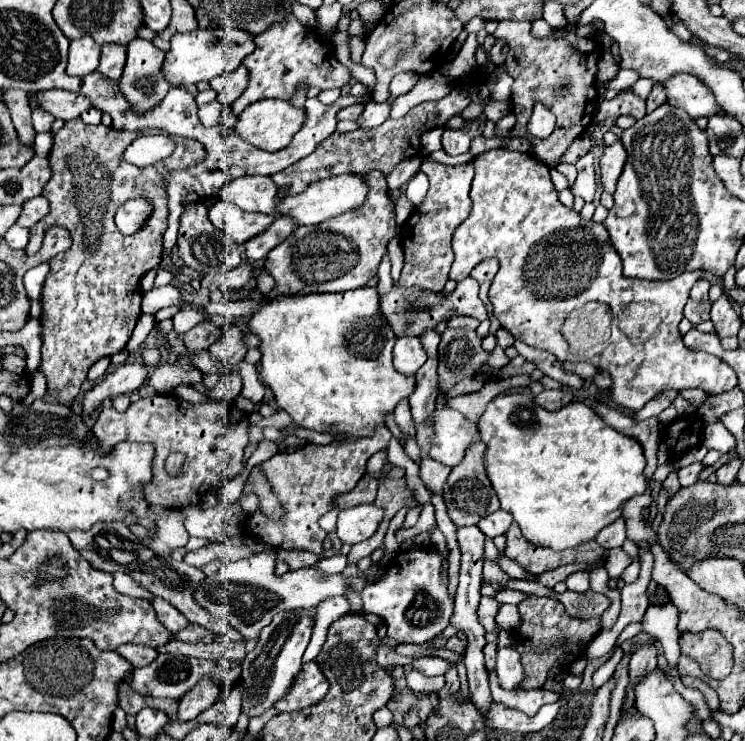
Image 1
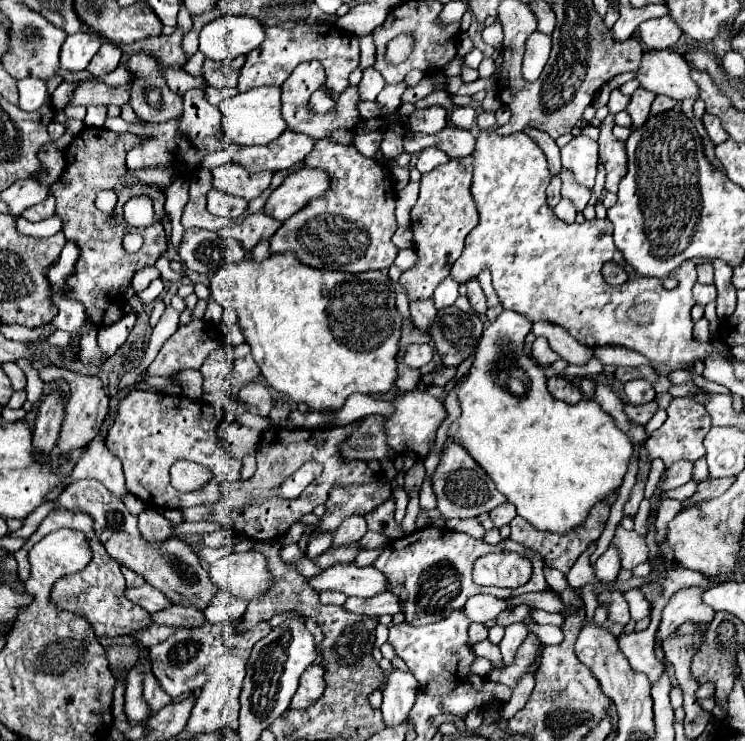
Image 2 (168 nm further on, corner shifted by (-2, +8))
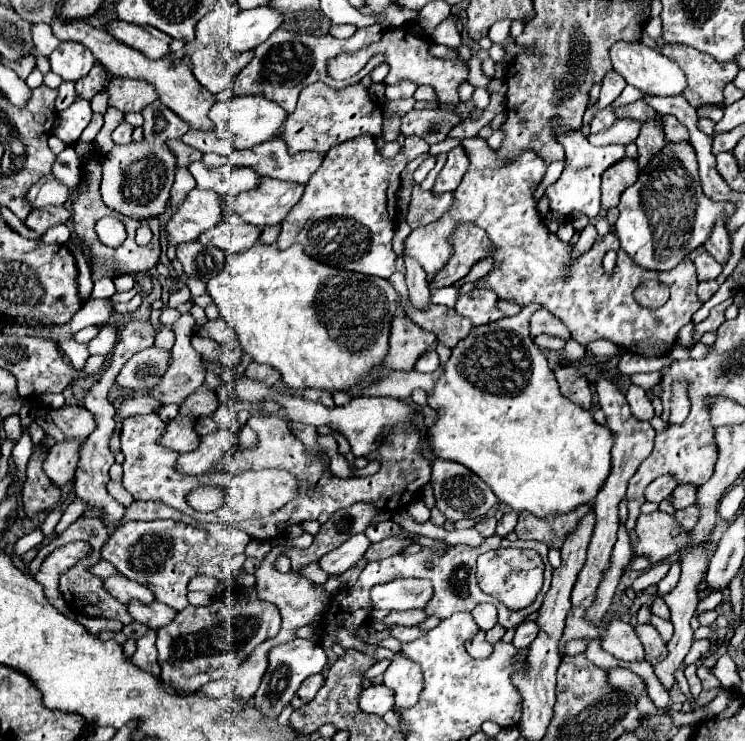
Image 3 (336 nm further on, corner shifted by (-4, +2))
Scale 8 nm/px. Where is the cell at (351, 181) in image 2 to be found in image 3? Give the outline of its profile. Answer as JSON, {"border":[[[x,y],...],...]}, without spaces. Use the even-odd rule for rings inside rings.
{"border":[[[368,134],[332,146],[324,154],[320,170],[308,180],[304,196],[284,218],[278,248],[286,250],[296,242],[308,256],[328,266],[390,278],[396,272],[398,256],[392,250],[396,214],[388,212],[388,196],[400,188],[400,172],[412,160],[410,156],[422,156],[428,150],[428,142],[420,136],[406,136],[404,148],[394,158],[380,156]]]}

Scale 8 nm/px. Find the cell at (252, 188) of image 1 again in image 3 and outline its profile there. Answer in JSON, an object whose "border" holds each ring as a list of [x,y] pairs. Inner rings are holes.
{"border":[[[192,162],[188,170],[196,180],[196,188],[212,190],[218,192],[220,196],[248,192],[260,184],[260,176],[252,168],[236,166],[230,162],[220,168],[208,168],[202,162]]]}

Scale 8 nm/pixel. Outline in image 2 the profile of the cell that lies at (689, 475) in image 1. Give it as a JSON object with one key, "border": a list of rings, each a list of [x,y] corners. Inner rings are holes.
{"border":[[[680,460],[680,462],[674,462],[672,466],[668,466],[666,468],[666,480],[660,482],[660,490],[672,490],[672,488],[686,484],[690,480],[692,466],[694,464],[690,464],[688,460]]]}

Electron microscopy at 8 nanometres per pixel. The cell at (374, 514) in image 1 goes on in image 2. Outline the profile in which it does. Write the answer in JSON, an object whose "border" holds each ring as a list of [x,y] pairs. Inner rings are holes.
{"border":[[[350,516],[346,518],[338,530],[334,530],[332,534],[332,548],[338,548],[338,546],[346,546],[346,544],[354,544],[358,542],[364,534],[366,534],[366,520],[360,518],[360,516]]]}

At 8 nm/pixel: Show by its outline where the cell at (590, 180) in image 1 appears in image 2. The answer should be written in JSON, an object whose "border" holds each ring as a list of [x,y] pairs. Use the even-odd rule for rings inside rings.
{"border":[[[584,134],[574,136],[562,150],[562,168],[572,172],[574,182],[592,190],[598,172],[598,142]]]}

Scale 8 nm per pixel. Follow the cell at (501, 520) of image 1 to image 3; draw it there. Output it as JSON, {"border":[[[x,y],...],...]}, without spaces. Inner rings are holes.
{"border":[[[508,512],[508,514],[504,514],[504,516],[500,518],[498,526],[496,526],[496,534],[498,534],[498,536],[508,536],[508,534],[514,530],[516,520],[518,520],[518,514],[516,514],[516,512]]]}

